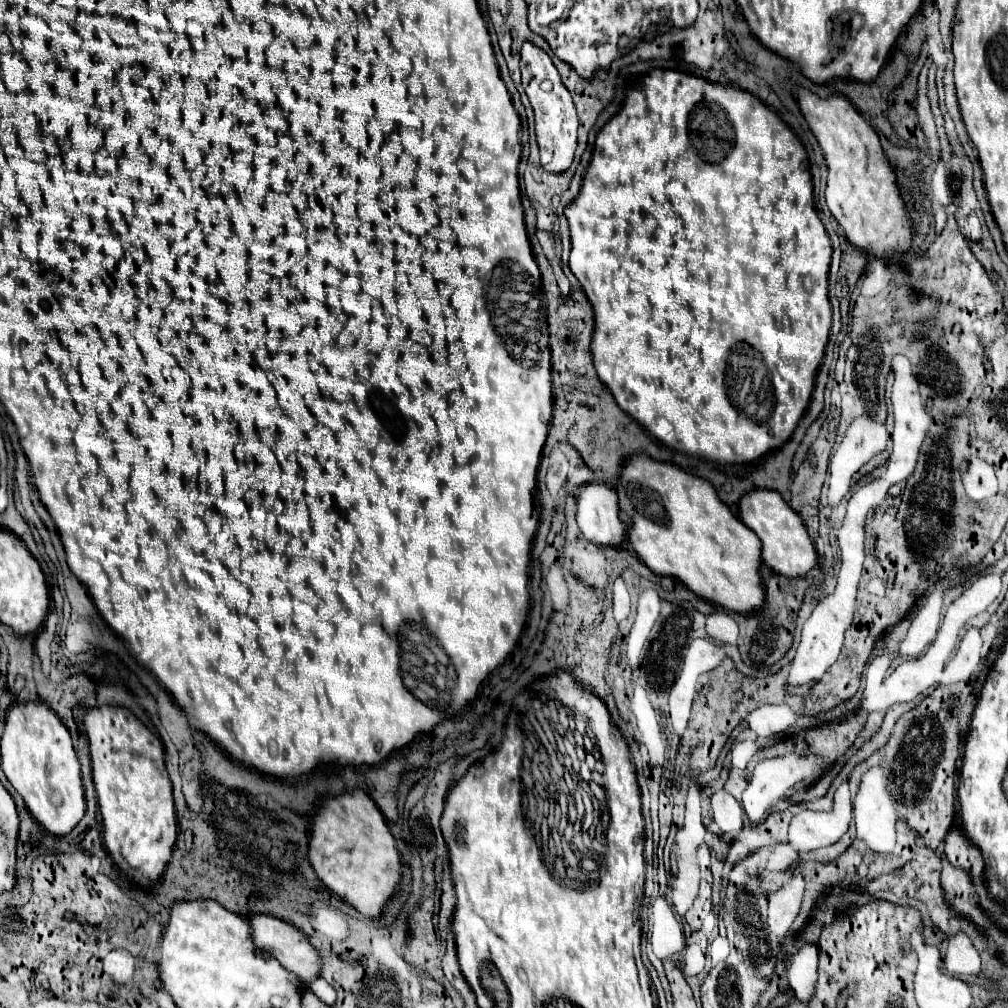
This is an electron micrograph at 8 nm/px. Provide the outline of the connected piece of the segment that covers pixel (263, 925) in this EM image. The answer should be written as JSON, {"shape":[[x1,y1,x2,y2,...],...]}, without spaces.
{"shape":[[255,915,249,919,251,929,253,929,253,939,257,943,257,949,273,955,277,961,281,961,281,965,285,969,289,969,291,973,295,973,303,983,311,983,317,977,321,977,321,961,317,951,313,949,313,945,309,943,309,939,291,923,273,917,273,915]]}

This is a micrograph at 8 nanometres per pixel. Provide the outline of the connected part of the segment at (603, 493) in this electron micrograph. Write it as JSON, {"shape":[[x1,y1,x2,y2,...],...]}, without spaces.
{"shape":[[589,483,577,491,577,525,583,537,601,547,619,547,627,535,627,521,619,517,617,491]]}

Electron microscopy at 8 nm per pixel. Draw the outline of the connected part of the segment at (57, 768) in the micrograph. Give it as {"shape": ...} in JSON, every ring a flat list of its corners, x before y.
{"shape":[[45,703,11,705,1,737,1,767,7,781,23,797,33,819,49,833,67,835,83,819,87,805,81,763,75,755,67,727]]}

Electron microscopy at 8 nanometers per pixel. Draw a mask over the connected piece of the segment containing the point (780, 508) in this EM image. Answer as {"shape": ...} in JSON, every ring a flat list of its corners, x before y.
{"shape":[[761,489,747,493,739,503,739,513,743,523,761,539,763,563,771,567,775,573,781,573,785,577,805,577,809,571,817,567,819,555,803,519,789,505,785,505,783,497,777,491]]}

